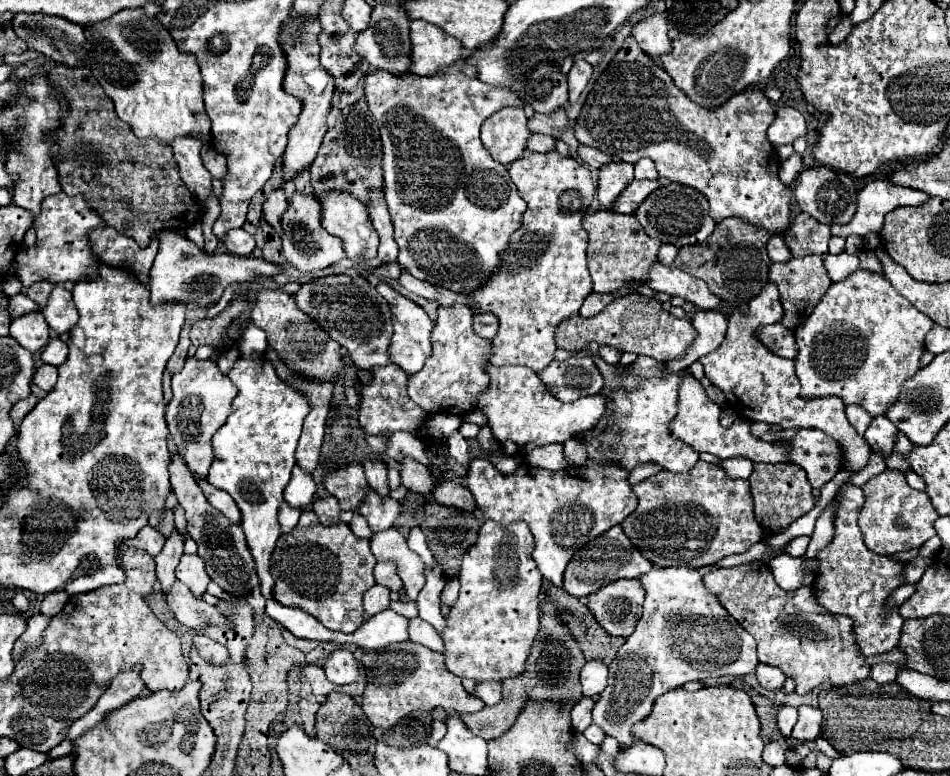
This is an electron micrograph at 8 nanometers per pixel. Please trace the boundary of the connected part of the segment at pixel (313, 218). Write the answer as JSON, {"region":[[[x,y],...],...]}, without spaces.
{"region":[[[294,192],[290,198],[290,204],[286,212],[282,214],[282,250],[286,260],[296,266],[302,274],[318,272],[340,258],[344,258],[344,248],[342,240],[334,238],[332,234],[326,234],[326,230],[320,224],[320,204],[316,202],[314,196],[302,196],[300,192]]]}

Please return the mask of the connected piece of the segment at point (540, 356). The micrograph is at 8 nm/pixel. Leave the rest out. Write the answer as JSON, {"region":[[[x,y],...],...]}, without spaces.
{"region":[[[556,150],[544,154],[524,152],[522,158],[512,162],[508,174],[516,184],[522,200],[526,200],[528,204],[528,210],[524,212],[524,222],[514,232],[514,236],[510,236],[510,244],[502,254],[502,264],[498,266],[498,272],[492,272],[492,276],[488,276],[488,280],[480,288],[466,294],[466,298],[470,300],[472,312],[492,312],[498,318],[500,328],[498,334],[492,338],[490,362],[494,366],[522,364],[532,368],[534,372],[540,372],[554,360],[556,326],[560,324],[560,320],[576,314],[586,296],[592,292],[592,280],[586,266],[588,234],[582,228],[582,218],[594,196],[594,180],[592,172],[586,166],[570,156],[560,156]]]}

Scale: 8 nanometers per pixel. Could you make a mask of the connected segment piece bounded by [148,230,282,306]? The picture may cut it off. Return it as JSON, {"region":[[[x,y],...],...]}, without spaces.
{"region":[[[162,230],[160,236],[160,250],[150,270],[150,300],[152,304],[162,302],[192,302],[198,306],[208,306],[220,300],[226,286],[236,282],[254,280],[254,276],[276,276],[282,272],[280,264],[268,262],[264,258],[254,256],[234,256],[234,254],[204,254],[194,242],[184,238],[182,232]]]}

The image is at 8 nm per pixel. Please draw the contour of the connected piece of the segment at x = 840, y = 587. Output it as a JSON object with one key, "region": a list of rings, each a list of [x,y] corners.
{"region":[[[852,484],[844,486],[846,492],[836,496],[836,516],[834,516],[834,536],[832,542],[816,554],[820,564],[820,576],[814,580],[812,588],[816,594],[818,604],[830,614],[846,614],[854,620],[854,634],[858,640],[858,648],[864,656],[874,656],[882,652],[890,652],[896,648],[900,630],[902,630],[902,616],[898,608],[886,608],[888,596],[904,582],[900,560],[892,556],[878,556],[864,546],[862,532],[858,528],[858,514],[864,504],[864,494],[860,488]]]}

